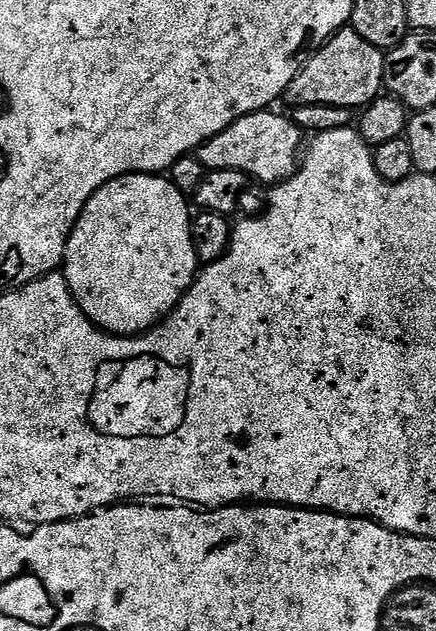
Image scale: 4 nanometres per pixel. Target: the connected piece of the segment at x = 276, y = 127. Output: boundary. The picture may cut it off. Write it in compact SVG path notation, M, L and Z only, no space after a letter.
M272 109L257 110L235 120L227 128L223 128L223 132L211 136L211 140L202 142L195 151L195 157L205 165L206 171L243 172L258 183L266 182L266 187L269 188L276 186L278 182L285 182L297 171L303 154L303 132L292 117L285 115L284 118L281 114L273 113Z

